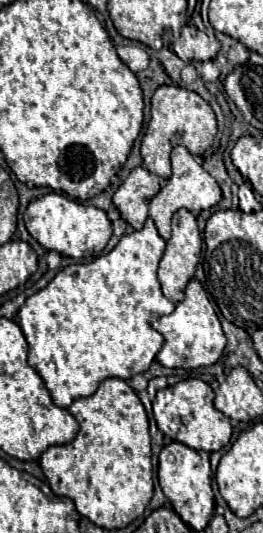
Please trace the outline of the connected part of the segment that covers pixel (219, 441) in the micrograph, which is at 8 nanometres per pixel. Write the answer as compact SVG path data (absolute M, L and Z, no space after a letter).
M188 378L178 382L176 386L158 390L152 408L154 408L154 418L158 424L158 430L164 432L170 440L182 442L194 450L204 450L204 452L216 452L224 448L230 442L232 436L232 426L228 416L218 412L212 404L214 392L212 388L198 378Z

